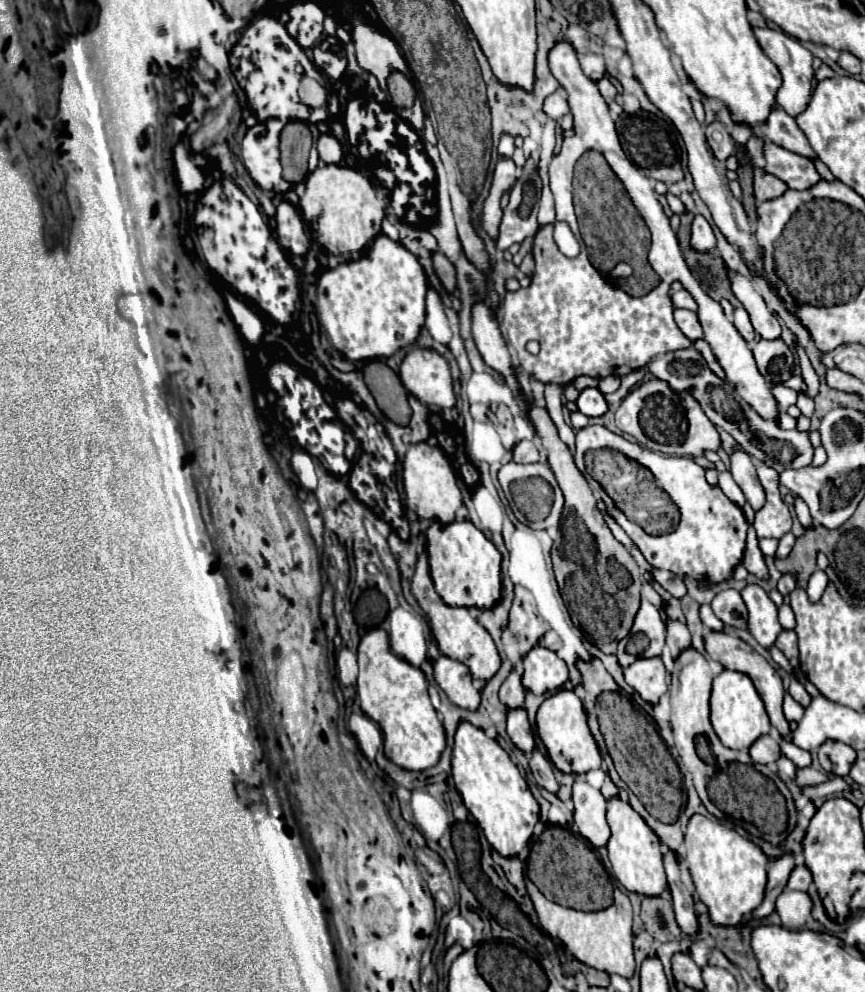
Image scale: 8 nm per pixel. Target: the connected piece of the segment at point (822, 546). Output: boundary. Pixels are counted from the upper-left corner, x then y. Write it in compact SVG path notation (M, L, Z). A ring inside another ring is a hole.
M815 527L797 539L791 555L787 559L775 559L775 565L781 573L791 573L797 579L797 587L805 587L811 573L815 571L815 553L831 551L831 533L823 527Z

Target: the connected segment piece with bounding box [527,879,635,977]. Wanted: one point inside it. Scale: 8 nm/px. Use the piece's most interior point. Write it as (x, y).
(602, 939)

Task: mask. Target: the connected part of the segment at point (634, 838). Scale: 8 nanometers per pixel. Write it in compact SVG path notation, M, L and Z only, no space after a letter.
M617 795L607 801L607 823L611 827L611 839L607 843L609 861L619 883L633 893L639 895L661 895L667 887L667 877L663 869L663 853L659 847L659 837L651 827L643 821L643 817Z

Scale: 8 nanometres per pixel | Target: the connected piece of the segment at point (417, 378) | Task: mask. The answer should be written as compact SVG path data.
M423 347L411 349L399 367L399 377L405 389L425 405L437 405L441 409L455 405L449 363L437 351Z

